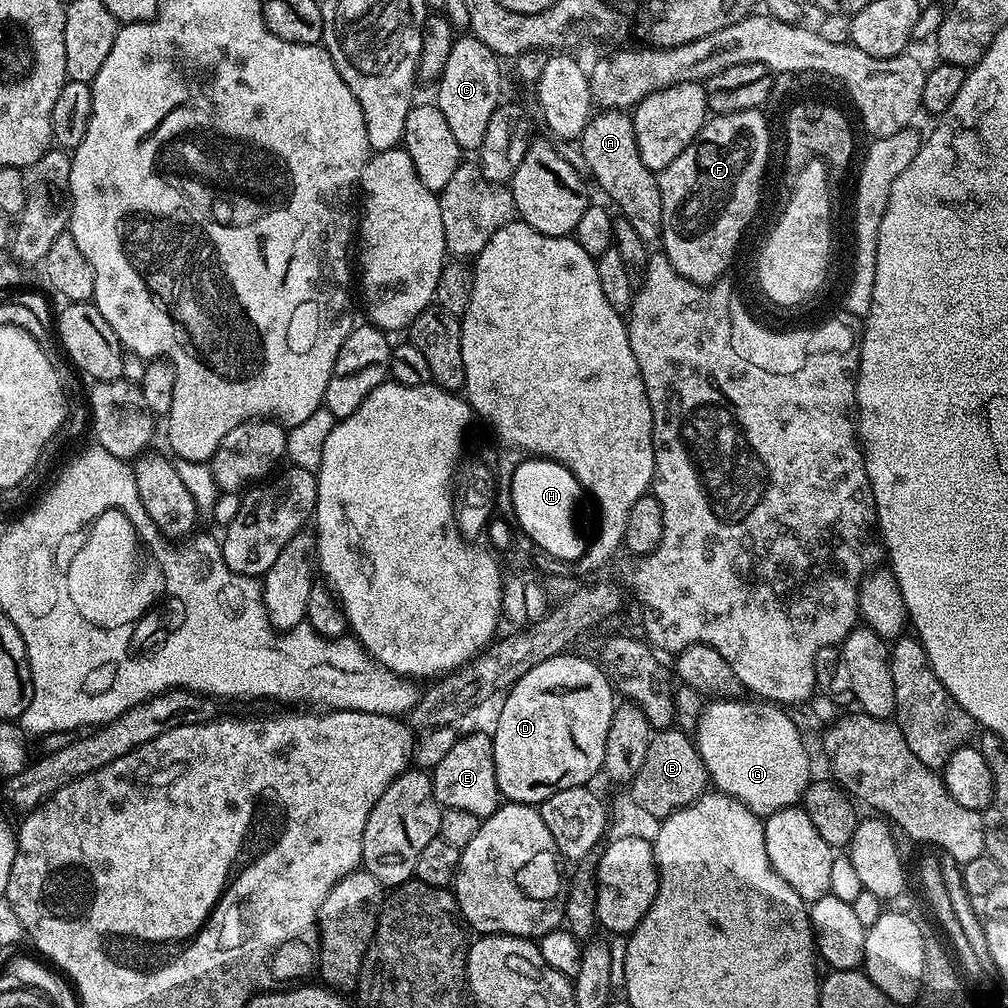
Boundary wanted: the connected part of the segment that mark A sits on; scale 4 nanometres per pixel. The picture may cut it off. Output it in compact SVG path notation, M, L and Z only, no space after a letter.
M600 110L589 119L578 138L584 164L592 171L596 184L620 207L619 215L634 226L638 238L659 241L662 236L662 194L657 173L651 172L638 154L631 115L624 110Z

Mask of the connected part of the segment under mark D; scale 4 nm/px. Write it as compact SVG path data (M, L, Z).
M561 654L546 662L538 662L534 670L526 670L510 690L506 706L498 718L496 731L491 733L494 754L494 774L498 778L500 795L513 804L539 806L558 790L583 788L601 775L606 754L606 734L617 701L612 700L614 689L608 675L595 659Z

